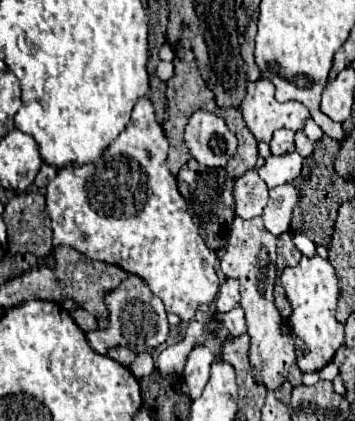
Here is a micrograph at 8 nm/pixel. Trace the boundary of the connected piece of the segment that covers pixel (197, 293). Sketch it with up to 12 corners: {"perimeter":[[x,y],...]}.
{"perimeter":[[149,97],[47,185],[53,245],[191,321],[219,291]]}

